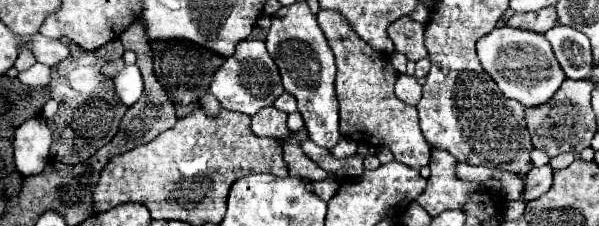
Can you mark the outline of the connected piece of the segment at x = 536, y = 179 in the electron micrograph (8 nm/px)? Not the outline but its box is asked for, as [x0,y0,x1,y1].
[522,165,552,201]

